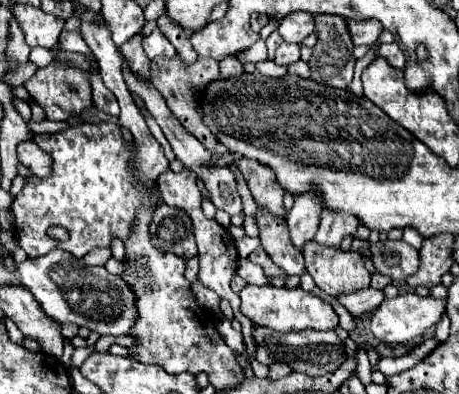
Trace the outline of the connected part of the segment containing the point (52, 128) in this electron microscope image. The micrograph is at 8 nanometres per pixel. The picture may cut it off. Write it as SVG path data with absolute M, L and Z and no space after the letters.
M30 119L28 127L32 129L32 133L58 133L58 131L64 131L64 129L68 127L68 123L66 123L66 121L54 123L54 121L50 121L50 119L44 119L44 121L36 123L36 121Z

